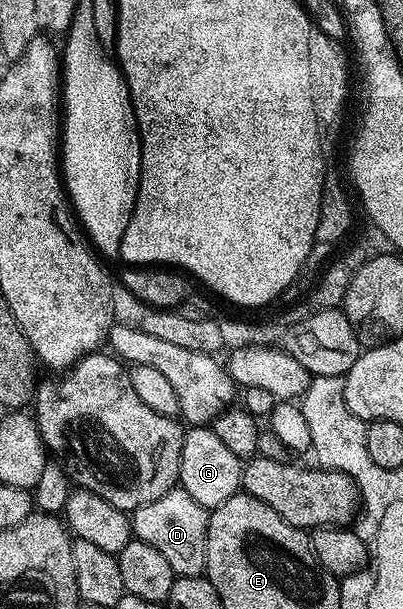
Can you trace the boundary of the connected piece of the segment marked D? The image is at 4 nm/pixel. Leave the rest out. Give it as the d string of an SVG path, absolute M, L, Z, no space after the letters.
M174 488L159 496L159 500L151 500L151 504L143 504L131 514L131 534L143 544L151 544L171 564L174 575L183 578L200 578L205 572L205 541L207 540L207 524L209 510L200 506L186 490Z

